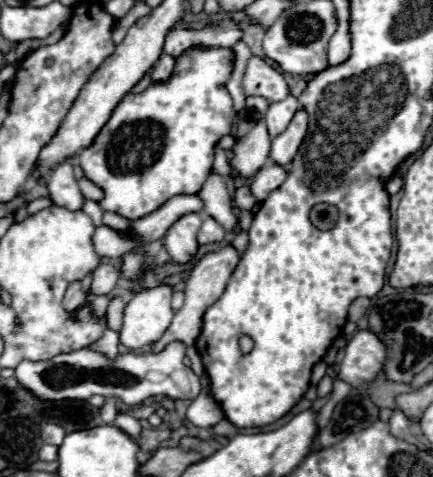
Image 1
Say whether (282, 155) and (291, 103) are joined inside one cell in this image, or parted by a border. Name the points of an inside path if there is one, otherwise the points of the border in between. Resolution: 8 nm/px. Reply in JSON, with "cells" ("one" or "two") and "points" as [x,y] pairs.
{"cells":"two","points":[[271,139],[282,134],[292,121],[294,114],[298,110],[303,109]]}

